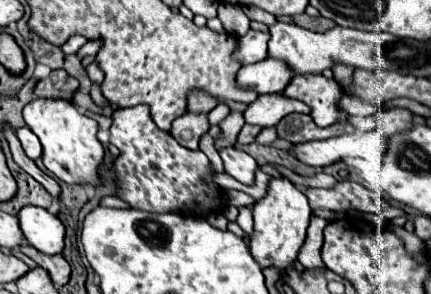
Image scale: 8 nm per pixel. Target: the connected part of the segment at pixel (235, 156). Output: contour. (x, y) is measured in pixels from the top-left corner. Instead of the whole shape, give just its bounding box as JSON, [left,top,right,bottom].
[220,147,258,185]

